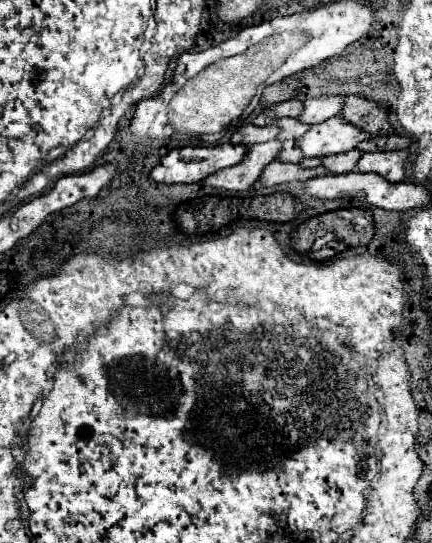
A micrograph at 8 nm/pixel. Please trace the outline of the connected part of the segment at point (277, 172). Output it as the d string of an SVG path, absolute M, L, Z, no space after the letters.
M273 160L271 164L267 164L267 168L261 172L261 178L259 182L267 188L271 186L277 186L277 184L287 184L287 182L293 182L293 180L299 180L299 182L305 182L309 178L317 178L317 176L323 176L325 174L325 168L317 166L317 168L301 168L299 164L285 164L285 162L277 162Z

